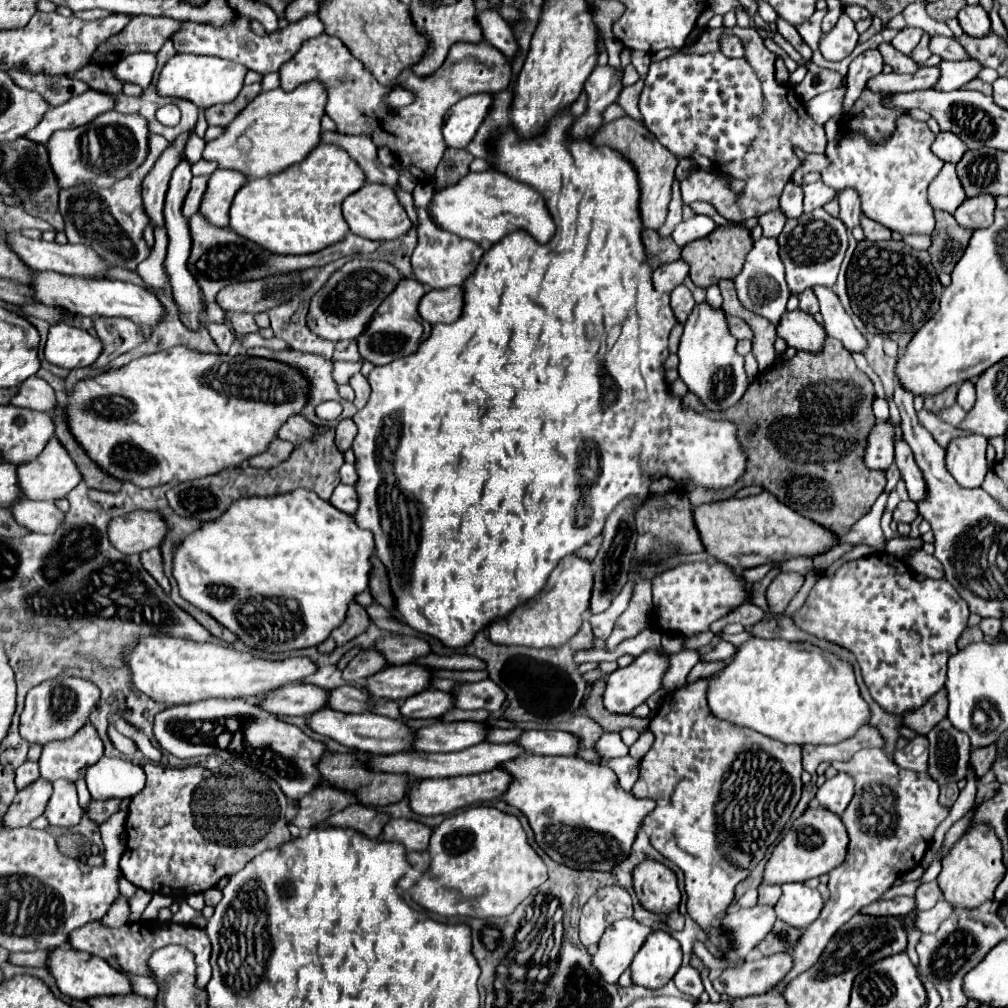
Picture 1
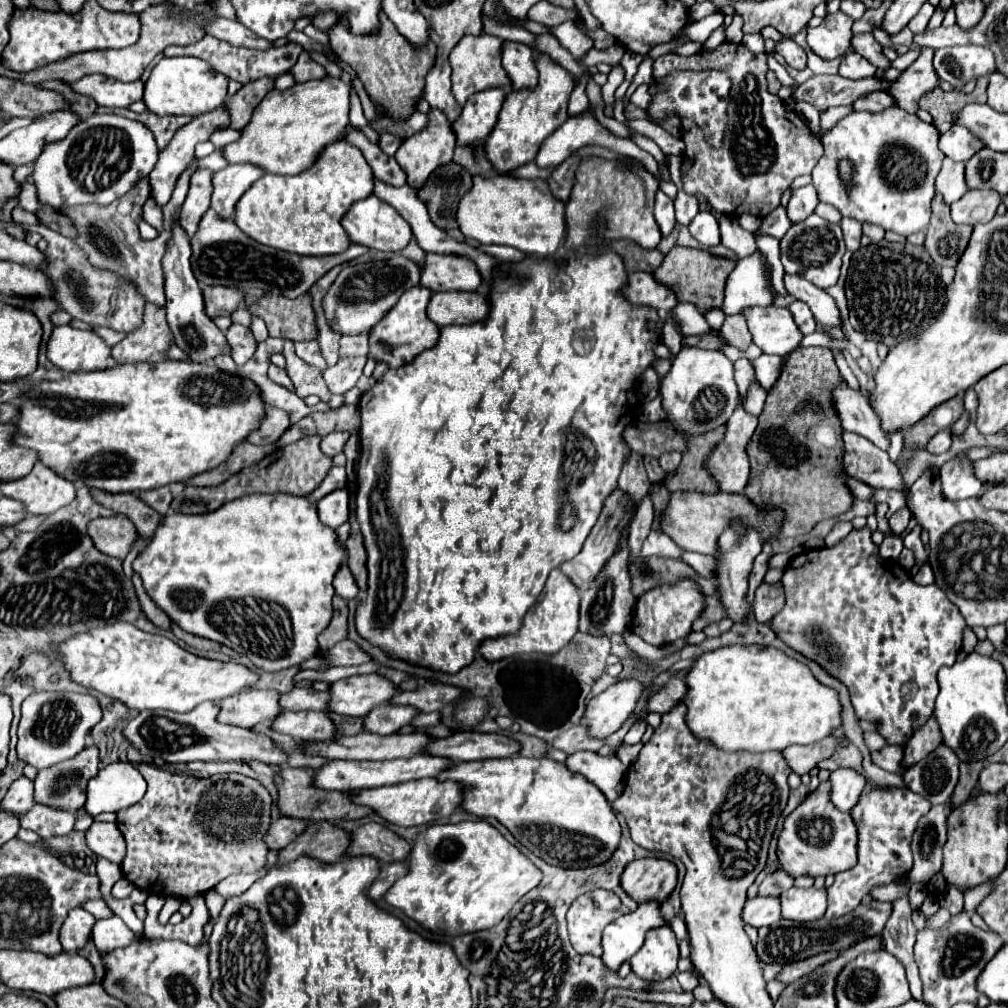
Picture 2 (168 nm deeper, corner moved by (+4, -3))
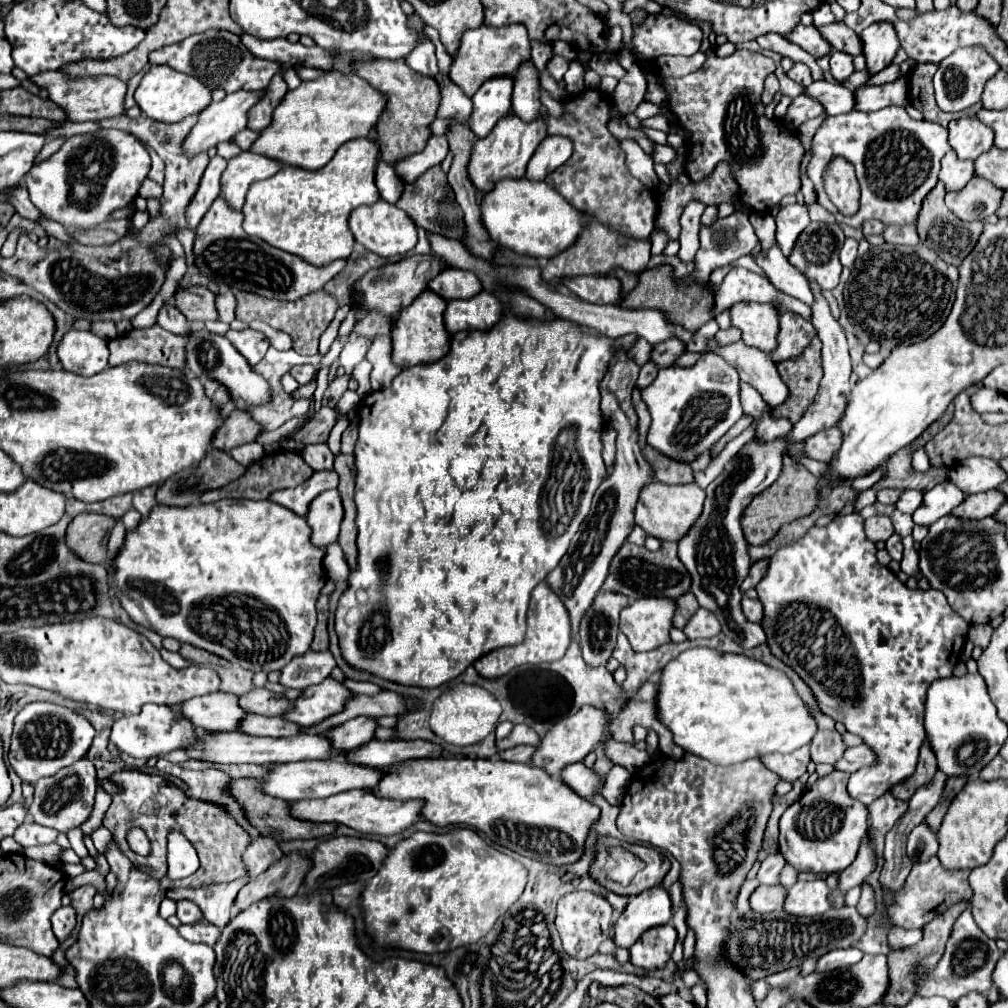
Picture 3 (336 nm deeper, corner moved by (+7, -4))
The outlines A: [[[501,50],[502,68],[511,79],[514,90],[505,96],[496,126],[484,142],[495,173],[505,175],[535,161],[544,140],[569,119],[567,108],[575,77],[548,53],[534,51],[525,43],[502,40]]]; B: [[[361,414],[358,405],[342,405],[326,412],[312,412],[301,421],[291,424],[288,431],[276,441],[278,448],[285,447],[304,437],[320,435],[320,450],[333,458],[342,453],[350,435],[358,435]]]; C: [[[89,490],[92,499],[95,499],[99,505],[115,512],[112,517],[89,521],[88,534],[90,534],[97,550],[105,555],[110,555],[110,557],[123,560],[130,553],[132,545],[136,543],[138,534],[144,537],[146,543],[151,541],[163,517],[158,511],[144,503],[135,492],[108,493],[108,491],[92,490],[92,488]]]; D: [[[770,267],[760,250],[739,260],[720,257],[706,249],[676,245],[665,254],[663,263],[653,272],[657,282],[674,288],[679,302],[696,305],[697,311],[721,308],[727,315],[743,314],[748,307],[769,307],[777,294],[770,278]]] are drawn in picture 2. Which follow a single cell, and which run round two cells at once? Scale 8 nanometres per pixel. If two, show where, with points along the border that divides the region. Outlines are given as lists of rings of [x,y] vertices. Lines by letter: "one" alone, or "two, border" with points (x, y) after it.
A: two, border (534, 51), (532, 56), (536, 67), (536, 83), (533, 86), (514, 90)
B: two, border (351, 434), (346, 430), (332, 430), (322, 437)
C: two, border (115, 514), (123, 514), (133, 524), (138, 533)
D: two, border (737, 260), (734, 268), (725, 280), (724, 298), (721, 307)

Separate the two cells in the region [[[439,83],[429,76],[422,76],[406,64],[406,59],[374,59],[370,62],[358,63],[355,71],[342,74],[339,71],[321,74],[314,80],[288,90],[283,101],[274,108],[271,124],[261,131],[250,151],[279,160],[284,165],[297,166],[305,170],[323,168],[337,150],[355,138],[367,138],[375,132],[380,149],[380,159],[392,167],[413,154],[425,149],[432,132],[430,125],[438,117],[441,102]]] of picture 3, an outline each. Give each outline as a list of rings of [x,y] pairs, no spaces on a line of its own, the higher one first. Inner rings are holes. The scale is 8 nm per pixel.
[[[374,59],[358,63],[354,72],[373,89],[384,92],[388,97],[387,107],[381,113],[375,129],[380,159],[396,167],[400,160],[425,149],[426,141],[432,135],[430,125],[438,117],[441,102],[439,83],[434,78],[413,71],[407,66],[406,59]]]
[[[354,71],[349,74],[328,72],[314,80],[301,81],[297,88],[288,90],[283,101],[274,108],[271,124],[261,131],[250,151],[284,165],[319,170],[331,161],[342,144],[374,133],[387,102],[384,92],[373,89]]]

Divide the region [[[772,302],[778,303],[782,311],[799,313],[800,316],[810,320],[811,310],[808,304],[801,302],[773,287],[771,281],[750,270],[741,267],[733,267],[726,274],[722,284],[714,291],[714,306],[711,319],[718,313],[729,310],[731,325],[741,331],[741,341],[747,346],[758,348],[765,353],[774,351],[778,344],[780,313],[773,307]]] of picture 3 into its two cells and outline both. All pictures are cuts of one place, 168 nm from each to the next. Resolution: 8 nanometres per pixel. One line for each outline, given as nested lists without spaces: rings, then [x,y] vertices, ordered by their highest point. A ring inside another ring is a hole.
[[[733,267],[726,274],[722,284],[714,291],[714,306],[711,319],[718,313],[731,308],[736,302],[778,303],[782,311],[799,313],[810,320],[811,310],[808,304],[801,302],[773,287],[771,281],[750,270]]]
[[[736,302],[729,310],[731,325],[741,331],[741,341],[765,353],[778,344],[780,313],[772,303]]]

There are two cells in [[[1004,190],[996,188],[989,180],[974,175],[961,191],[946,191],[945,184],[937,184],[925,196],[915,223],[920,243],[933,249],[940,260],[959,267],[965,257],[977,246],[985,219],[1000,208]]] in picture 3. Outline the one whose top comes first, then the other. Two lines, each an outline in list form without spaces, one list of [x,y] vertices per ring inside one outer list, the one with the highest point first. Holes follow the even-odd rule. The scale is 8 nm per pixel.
[[[974,175],[969,183],[961,188],[961,191],[946,191],[945,203],[949,211],[953,212],[957,219],[964,222],[984,221],[988,216],[995,214],[1000,208],[1004,196],[1004,190],[996,188],[989,180],[982,176]]]
[[[937,181],[937,184],[925,196],[921,211],[918,212],[917,221],[915,223],[920,243],[925,244],[927,248],[933,249],[940,260],[946,264],[959,267],[965,257],[970,254],[975,246],[977,246],[979,237],[984,229],[984,221],[964,222],[957,219],[953,212],[945,203],[946,187],[942,181]]]

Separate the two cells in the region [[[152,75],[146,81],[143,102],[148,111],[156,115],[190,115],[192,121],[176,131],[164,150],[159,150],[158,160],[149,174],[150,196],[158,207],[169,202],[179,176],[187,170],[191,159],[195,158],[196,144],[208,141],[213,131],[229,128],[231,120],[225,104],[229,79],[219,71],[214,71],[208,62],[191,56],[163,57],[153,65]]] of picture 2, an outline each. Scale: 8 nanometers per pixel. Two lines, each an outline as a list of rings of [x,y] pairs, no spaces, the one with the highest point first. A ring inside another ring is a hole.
[[[191,56],[163,57],[153,65],[152,75],[146,81],[143,102],[148,111],[156,115],[190,115],[197,117],[214,111],[225,104],[229,79],[214,71],[208,62]]]
[[[226,106],[218,107],[214,111],[208,111],[203,115],[193,117],[192,121],[188,122],[176,131],[176,134],[170,140],[170,143],[164,150],[159,150],[158,160],[154,169],[149,174],[150,196],[155,200],[158,207],[163,208],[169,202],[172,192],[175,189],[176,181],[179,176],[187,170],[187,165],[191,163],[191,159],[195,158],[194,149],[196,144],[208,141],[213,131],[229,128],[231,123],[229,113]]]

